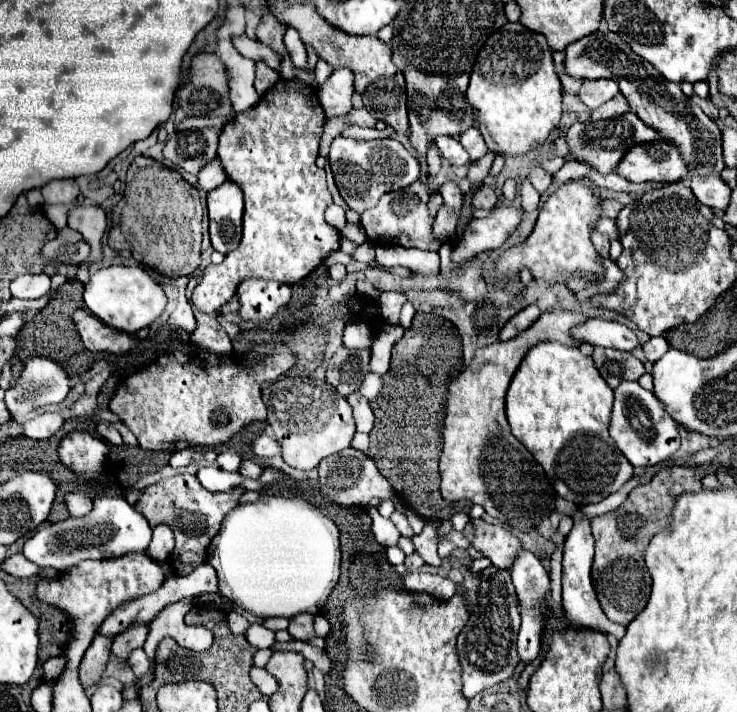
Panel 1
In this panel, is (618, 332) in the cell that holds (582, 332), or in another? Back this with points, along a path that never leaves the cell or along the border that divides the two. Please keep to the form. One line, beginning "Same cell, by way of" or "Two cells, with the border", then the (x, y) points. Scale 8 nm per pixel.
Same cell, by way of (600, 332)

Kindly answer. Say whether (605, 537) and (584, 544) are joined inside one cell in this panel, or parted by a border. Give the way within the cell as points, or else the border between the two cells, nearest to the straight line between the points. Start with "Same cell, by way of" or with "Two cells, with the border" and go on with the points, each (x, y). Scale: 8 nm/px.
Two cells, with the border (591, 520), (592, 535), (595, 539), (595, 555), (591, 576), (602, 611), (610, 620)

